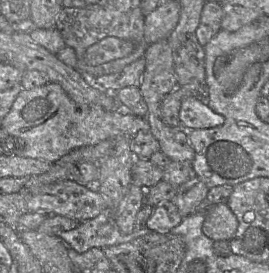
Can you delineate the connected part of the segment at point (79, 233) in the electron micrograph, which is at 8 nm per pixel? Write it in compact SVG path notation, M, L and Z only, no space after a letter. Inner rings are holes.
M111 210L103 211L97 217L80 223L75 229L62 232L59 238L68 248L78 253L84 253L91 248L105 248L124 242L132 241L145 233L147 228L135 228L130 234L125 234L115 225ZM103 224L111 224L111 233L107 236L98 236L98 228Z

